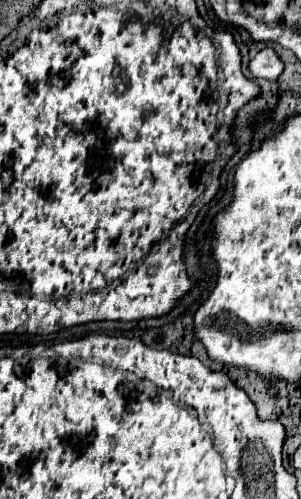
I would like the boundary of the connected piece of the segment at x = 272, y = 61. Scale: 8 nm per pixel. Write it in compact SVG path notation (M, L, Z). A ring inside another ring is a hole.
M265 47L249 61L249 71L253 77L275 81L283 73L283 61L271 47Z

